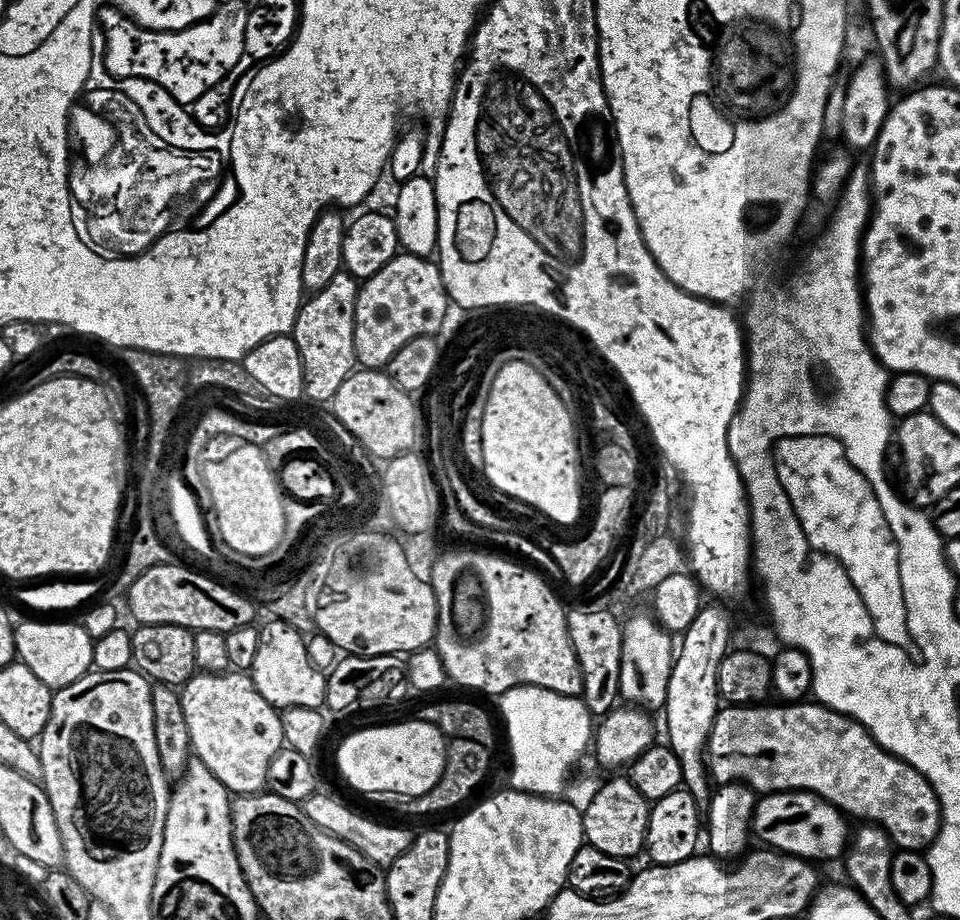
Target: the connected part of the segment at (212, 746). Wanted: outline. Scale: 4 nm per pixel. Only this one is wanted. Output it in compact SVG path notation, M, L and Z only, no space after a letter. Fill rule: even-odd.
M240 670L200 672L184 683L179 694L195 759L204 763L233 795L261 791L269 762L286 741L281 713L258 692L251 675Z

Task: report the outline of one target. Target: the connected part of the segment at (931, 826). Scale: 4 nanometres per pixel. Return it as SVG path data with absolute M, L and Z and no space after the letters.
M819 702L775 703L767 706L724 706L717 711L706 747L707 774L717 785L739 782L756 794L798 792L815 786L825 800L836 802L843 788L860 783L857 810L868 811L867 819L883 828L901 849L912 850L920 846L916 844L925 843L924 832L920 828L925 828L929 834L939 829L940 804L930 782L921 772L914 770L914 766L885 750L859 719L835 712Z

